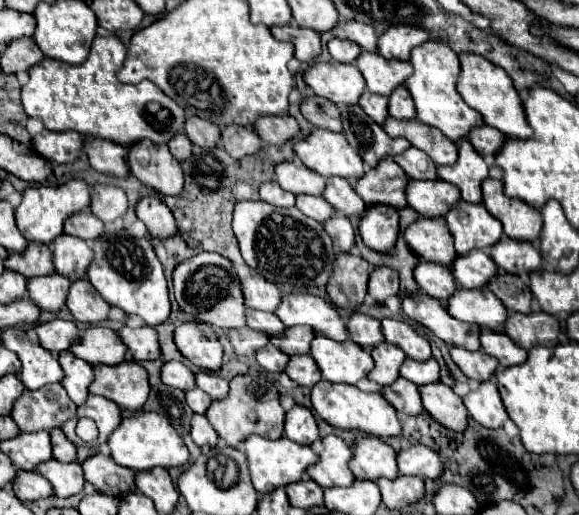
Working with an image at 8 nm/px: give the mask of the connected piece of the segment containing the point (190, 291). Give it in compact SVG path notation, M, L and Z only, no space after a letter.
M199 252L173 270L175 300L183 312L191 314L195 322L209 322L223 330L245 326L245 306L239 290L239 278L231 262L215 252Z

